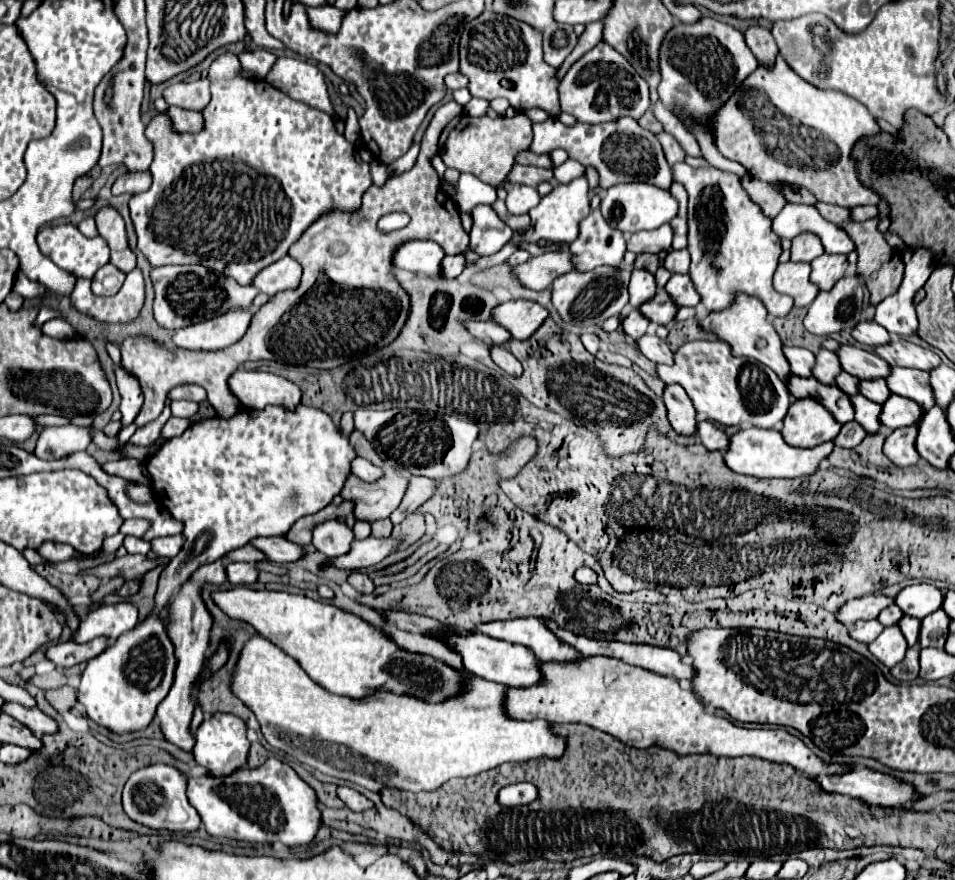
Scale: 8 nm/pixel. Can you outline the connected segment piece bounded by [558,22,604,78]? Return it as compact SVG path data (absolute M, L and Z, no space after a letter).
M592 22L586 26L584 34L578 38L576 48L570 52L570 56L564 60L564 64L558 68L558 78L562 78L568 72L568 68L574 64L574 60L578 60L584 52L592 50L598 42L602 42L602 30L604 30L602 22Z

